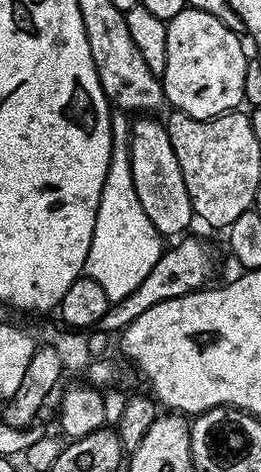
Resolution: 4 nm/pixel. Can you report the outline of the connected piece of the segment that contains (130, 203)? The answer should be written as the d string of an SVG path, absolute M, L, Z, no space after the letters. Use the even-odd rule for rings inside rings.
M113 112L111 117L111 157L102 185L94 233L87 250L83 276L97 281L113 304L124 300L146 279L164 250L163 236L155 229L142 208L132 181L129 159L131 120L125 112Z

